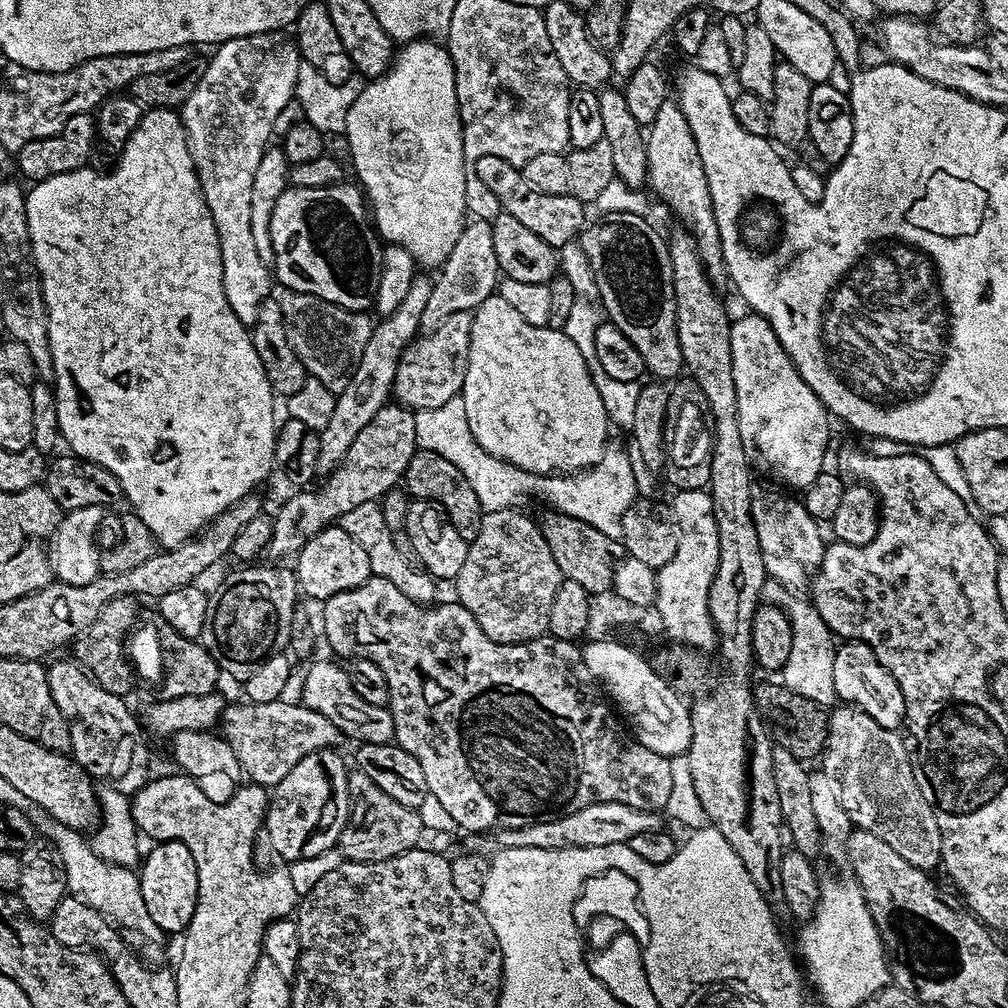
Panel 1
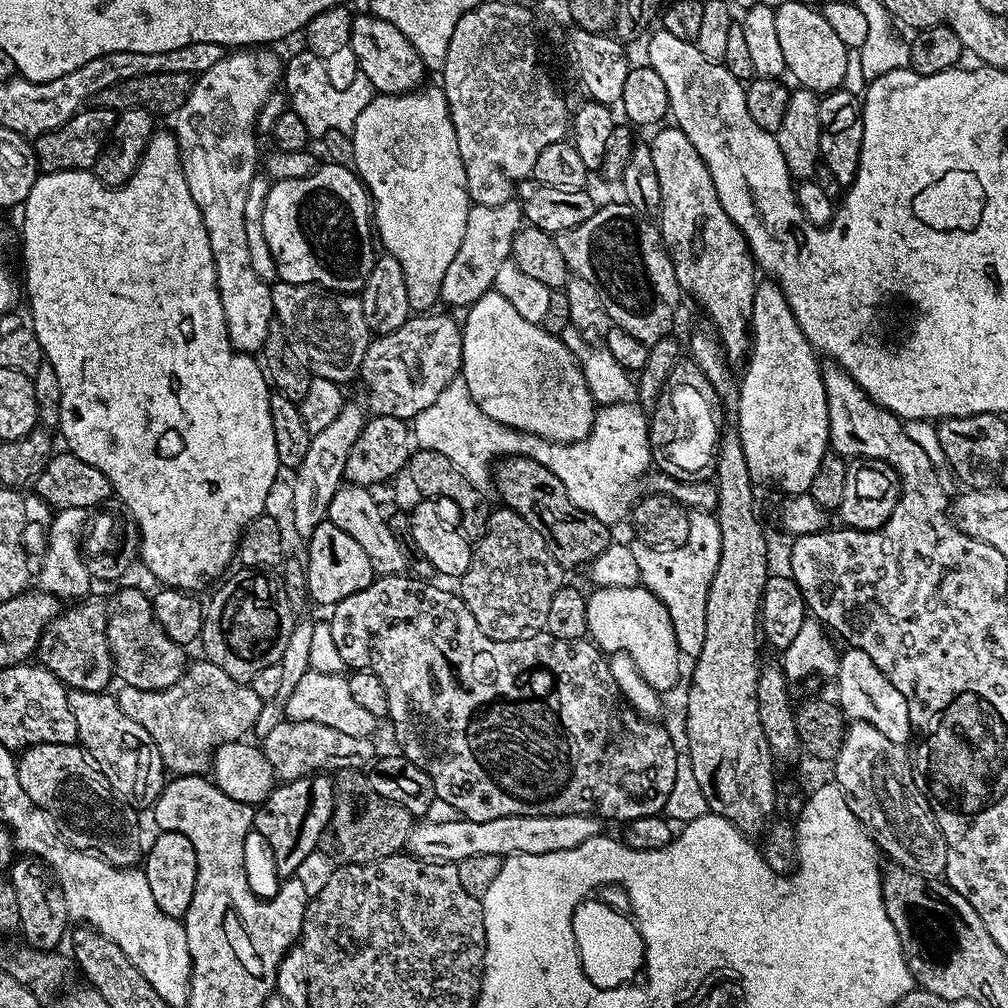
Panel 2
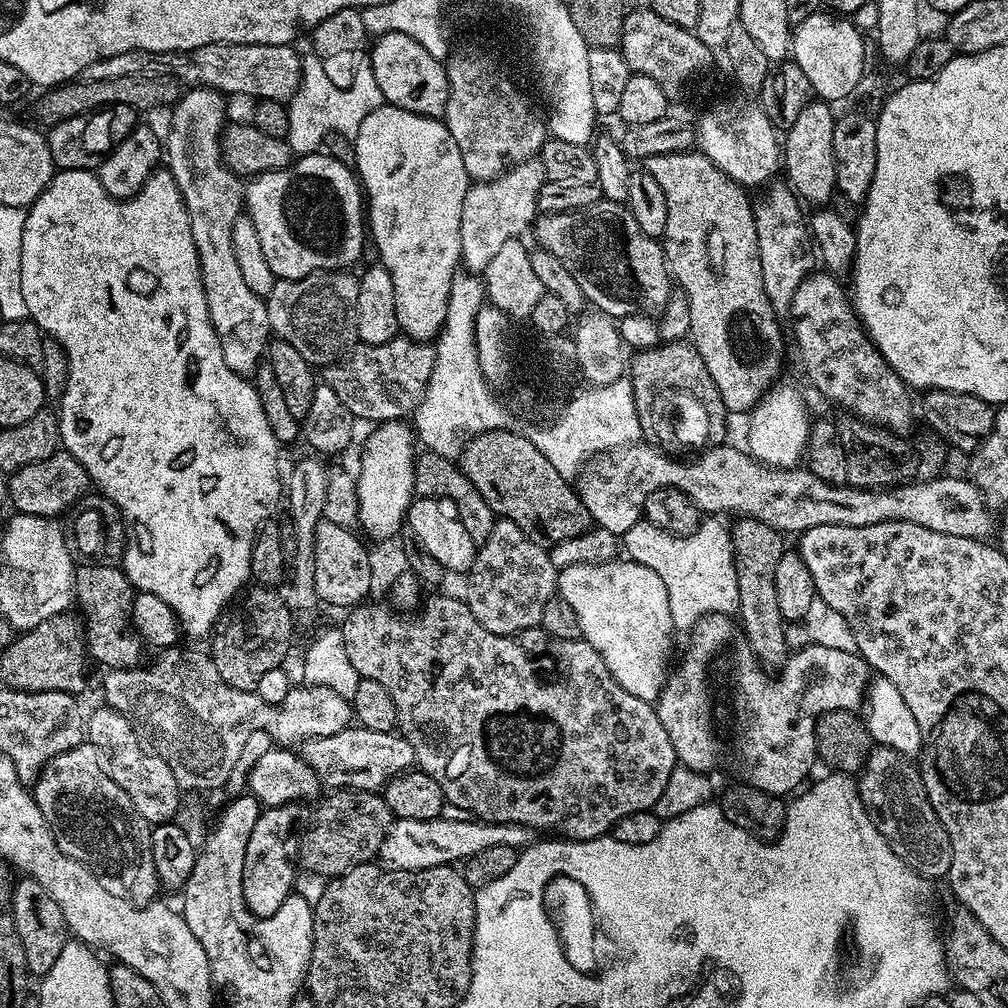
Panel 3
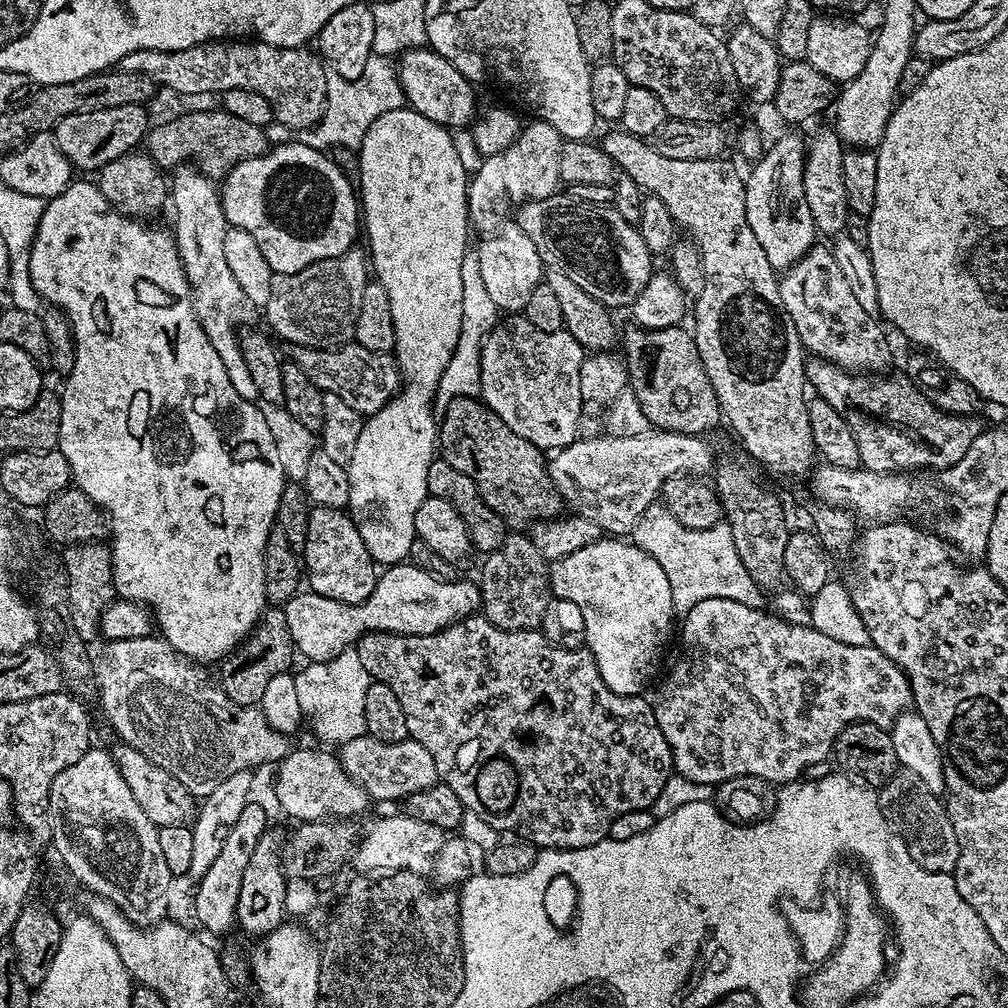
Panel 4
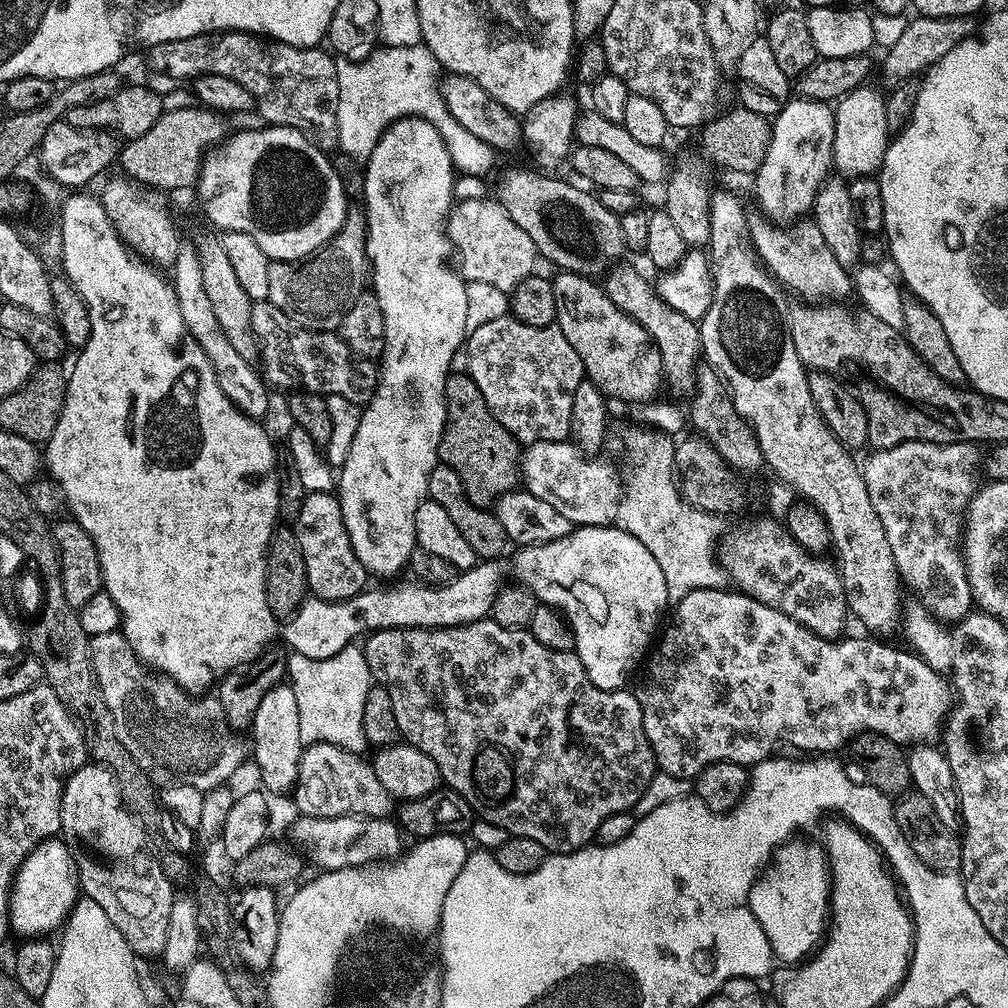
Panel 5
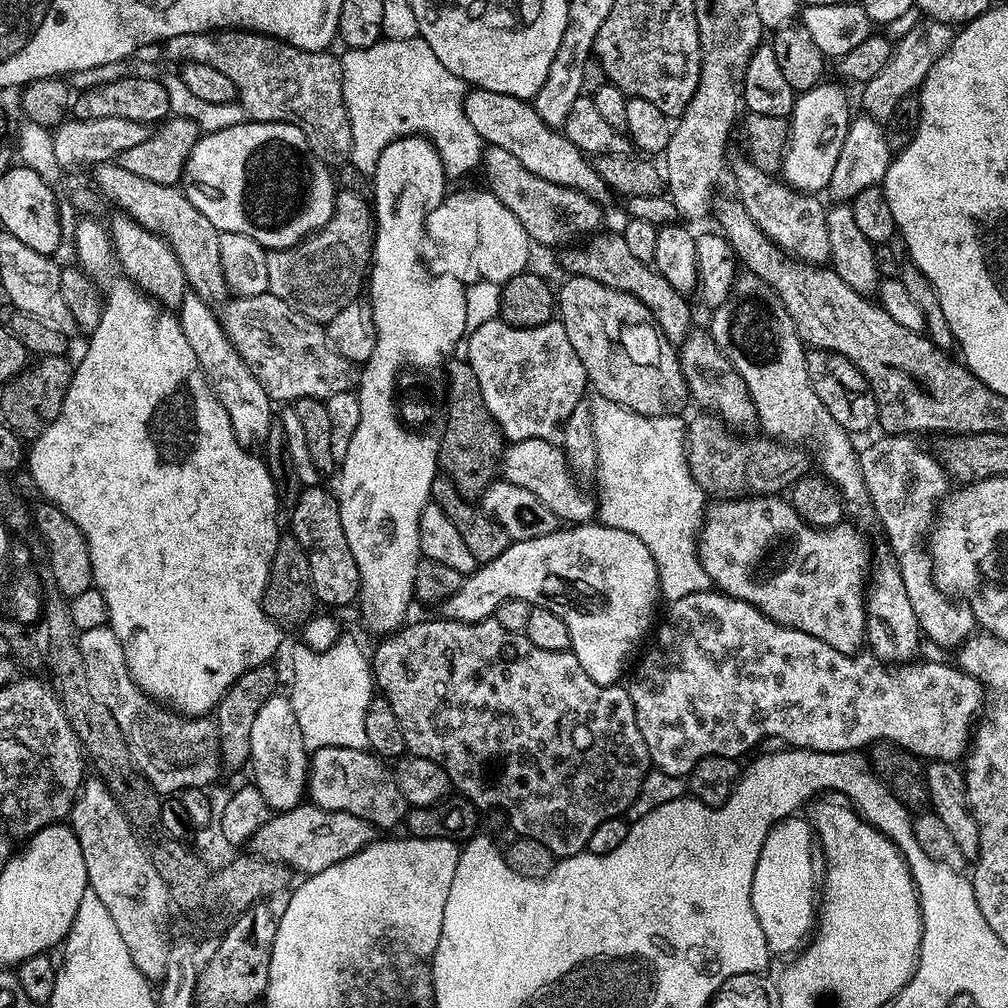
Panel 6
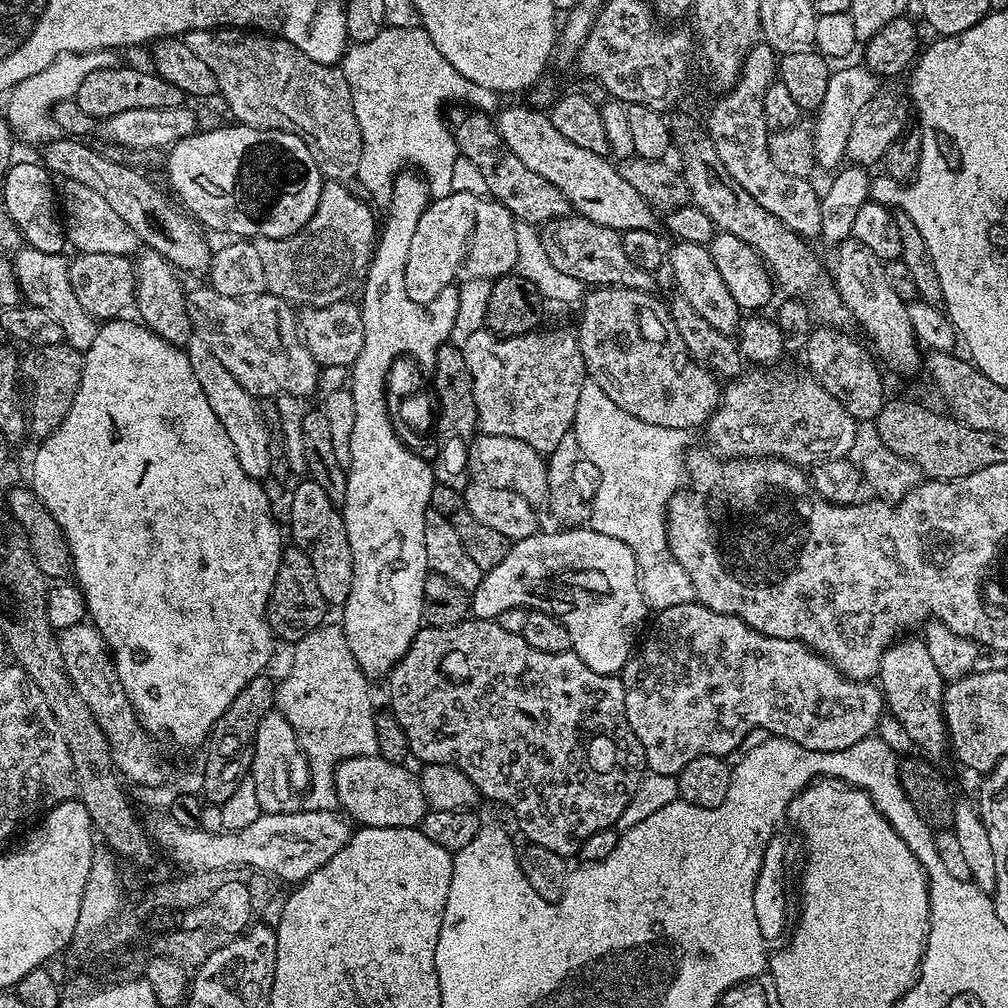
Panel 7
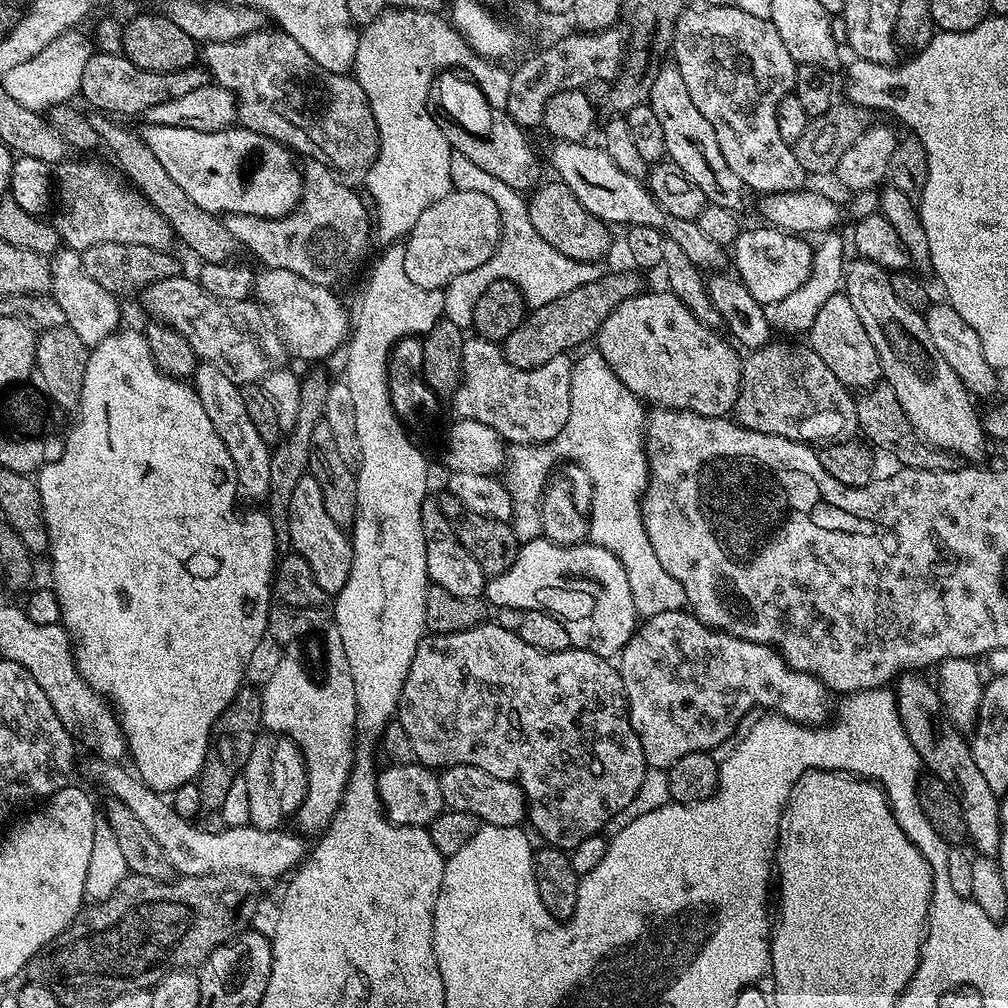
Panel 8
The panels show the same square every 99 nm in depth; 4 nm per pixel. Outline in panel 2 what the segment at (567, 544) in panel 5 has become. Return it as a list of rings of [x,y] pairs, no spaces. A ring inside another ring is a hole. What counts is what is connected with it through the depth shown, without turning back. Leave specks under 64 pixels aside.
[[[596,588],[586,596],[588,636],[605,654],[628,657],[652,689],[667,694],[680,680],[682,653],[666,606],[649,588]]]

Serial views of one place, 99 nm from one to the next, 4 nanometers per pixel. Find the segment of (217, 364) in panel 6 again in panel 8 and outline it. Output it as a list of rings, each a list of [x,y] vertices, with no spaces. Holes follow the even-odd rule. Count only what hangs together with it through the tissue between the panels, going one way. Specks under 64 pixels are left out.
[[[207,362],[197,363],[194,377],[196,393],[200,395],[202,410],[214,422],[214,430],[218,430],[218,438],[226,442],[226,450],[230,450],[230,458],[234,458],[236,467],[236,483],[241,497],[249,496],[252,500],[263,501],[270,490],[270,444],[264,441],[258,425],[252,421],[248,413],[248,404],[244,401],[241,385],[235,384],[218,366]]]

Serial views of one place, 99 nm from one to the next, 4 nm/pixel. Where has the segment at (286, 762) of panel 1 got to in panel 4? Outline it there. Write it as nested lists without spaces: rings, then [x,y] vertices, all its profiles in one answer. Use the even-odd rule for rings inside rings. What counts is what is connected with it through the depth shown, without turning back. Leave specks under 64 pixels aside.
[[[375,738],[352,740],[348,744],[339,745],[338,759],[344,765],[345,772],[373,801],[397,800],[400,802],[410,794],[438,783],[434,758],[430,758],[430,750],[426,750],[422,742],[411,738],[391,742],[381,742]]]

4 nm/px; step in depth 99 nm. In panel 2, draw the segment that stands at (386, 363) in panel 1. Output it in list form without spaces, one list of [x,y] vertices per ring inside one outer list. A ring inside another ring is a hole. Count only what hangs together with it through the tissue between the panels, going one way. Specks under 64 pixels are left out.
[[[348,400],[339,411],[338,417],[334,418],[325,430],[313,433],[310,447],[302,458],[302,464],[294,471],[292,509],[296,532],[303,540],[311,537],[318,525],[327,519],[330,501],[344,482],[346,458],[349,457],[350,447],[354,446],[358,434],[364,428],[365,419],[363,405]]]

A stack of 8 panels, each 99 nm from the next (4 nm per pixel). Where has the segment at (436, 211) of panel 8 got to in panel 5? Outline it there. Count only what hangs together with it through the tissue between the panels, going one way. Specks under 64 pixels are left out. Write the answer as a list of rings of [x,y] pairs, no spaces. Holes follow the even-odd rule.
[[[499,199],[464,200],[461,204],[459,201],[450,224],[450,239],[455,249],[460,250],[463,275],[469,281],[476,280],[472,282],[497,293],[515,292],[537,271],[538,253],[530,234],[526,234],[526,230],[522,230],[510,214],[506,214]]]

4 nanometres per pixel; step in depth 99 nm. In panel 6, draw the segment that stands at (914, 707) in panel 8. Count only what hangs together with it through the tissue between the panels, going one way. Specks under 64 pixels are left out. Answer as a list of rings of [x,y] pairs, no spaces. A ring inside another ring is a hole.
[[[885,554],[880,561],[877,559],[871,569],[862,624],[866,629],[867,647],[885,664],[899,666],[917,659],[916,651],[922,645],[922,633],[918,618],[914,618],[914,609],[910,607],[910,597],[906,595],[906,582],[902,582],[900,568],[891,555]]]

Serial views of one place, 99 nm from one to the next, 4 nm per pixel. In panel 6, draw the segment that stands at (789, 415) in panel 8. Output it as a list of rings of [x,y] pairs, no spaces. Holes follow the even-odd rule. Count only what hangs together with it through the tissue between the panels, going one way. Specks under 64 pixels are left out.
[[[705,412],[698,414],[685,425],[684,452],[692,478],[709,495],[720,498],[777,495],[789,489],[809,469],[799,447],[768,438],[750,442],[730,440],[719,417]]]

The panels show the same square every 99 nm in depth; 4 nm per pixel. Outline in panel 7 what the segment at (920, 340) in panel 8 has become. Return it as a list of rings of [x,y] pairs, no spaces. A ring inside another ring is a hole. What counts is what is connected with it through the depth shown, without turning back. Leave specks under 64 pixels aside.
[[[851,238],[842,241],[834,254],[834,279],[838,294],[850,310],[852,320],[860,323],[865,334],[872,339],[875,355],[904,376],[914,375],[919,368],[921,371],[922,352],[920,356],[919,350],[922,345],[916,339],[914,326],[910,326],[906,302],[898,298],[898,294],[894,294],[894,289],[886,283],[885,261],[880,260],[878,254],[870,254],[870,249],[863,242]]]

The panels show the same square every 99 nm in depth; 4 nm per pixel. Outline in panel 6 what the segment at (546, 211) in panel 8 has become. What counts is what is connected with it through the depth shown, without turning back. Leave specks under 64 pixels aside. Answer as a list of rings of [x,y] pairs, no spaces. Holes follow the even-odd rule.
[[[593,235],[591,239],[584,242],[589,242],[589,244],[581,243],[579,246],[565,247],[559,253],[561,254],[560,264],[565,268],[565,273],[594,278],[594,282],[602,282],[602,286],[610,286],[619,292],[627,292],[644,305],[650,316],[652,312],[651,319],[659,328],[660,333],[667,338],[668,343],[679,346],[693,327],[692,312],[688,309],[687,302],[684,301],[687,299],[681,292],[674,290],[674,286],[670,286],[670,282],[666,282],[666,278],[662,278],[649,265],[638,262],[638,258],[634,258],[634,253],[626,247],[623,235],[604,235]]]

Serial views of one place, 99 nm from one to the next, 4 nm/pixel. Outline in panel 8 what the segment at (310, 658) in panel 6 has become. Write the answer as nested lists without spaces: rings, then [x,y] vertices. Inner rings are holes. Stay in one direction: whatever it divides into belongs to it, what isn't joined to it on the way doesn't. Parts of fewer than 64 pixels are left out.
[[[335,626],[323,629],[322,652],[328,655],[324,681],[315,684],[308,677],[296,652],[288,652],[272,668],[260,692],[260,723],[269,733],[287,736],[296,743],[304,760],[306,790],[294,820],[308,832],[319,833],[328,827],[344,797],[344,787],[352,769],[352,743],[358,737],[356,727],[356,695],[350,666],[344,668],[346,650],[340,652],[342,638],[336,640]]]

